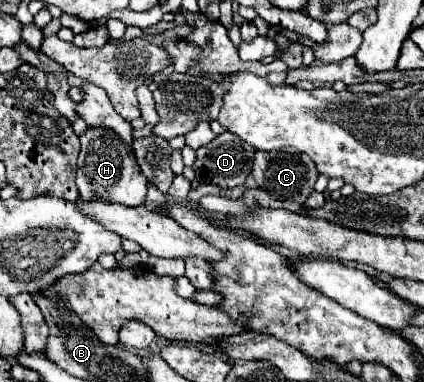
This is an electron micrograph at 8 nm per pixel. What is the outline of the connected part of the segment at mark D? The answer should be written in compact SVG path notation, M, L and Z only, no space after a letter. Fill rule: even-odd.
M221 133L217 135L209 145L197 149L197 161L193 165L195 173L197 173L197 181L199 183L213 183L219 185L221 189L231 189L237 185L243 185L245 179L251 175L251 167L253 167L253 145L241 141L241 137L237 137L235 133Z

